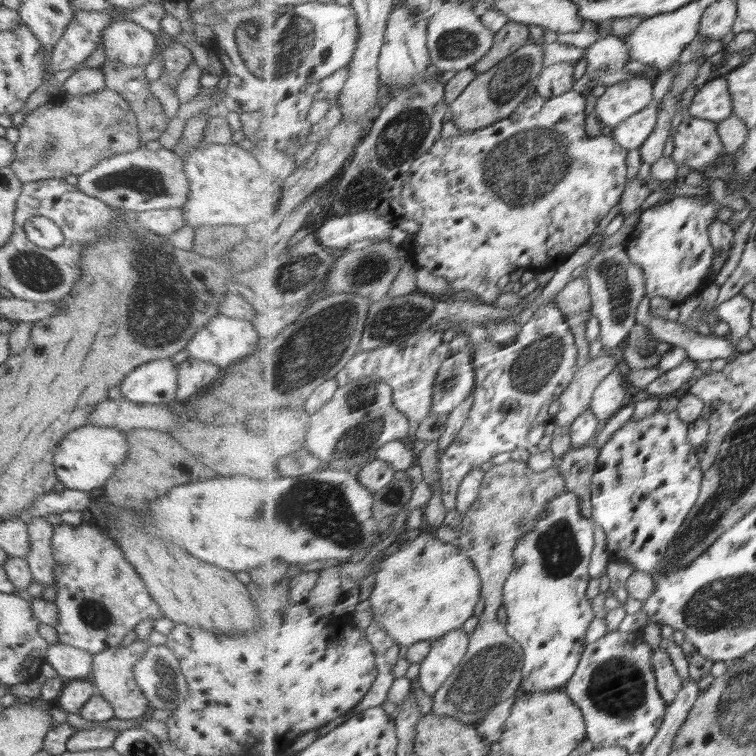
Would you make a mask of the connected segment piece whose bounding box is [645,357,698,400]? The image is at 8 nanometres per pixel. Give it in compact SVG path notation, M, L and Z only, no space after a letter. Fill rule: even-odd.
M688 358L684 362L673 368L671 371L664 373L657 378L645 391L648 397L656 397L660 400L671 395L681 394L682 386L692 378L696 372L698 364L694 358Z

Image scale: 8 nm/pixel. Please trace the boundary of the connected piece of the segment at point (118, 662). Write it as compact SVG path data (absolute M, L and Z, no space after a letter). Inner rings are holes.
M137 640L126 648L120 646L119 648L107 649L93 656L90 679L94 684L95 692L112 705L115 717L119 720L128 722L141 720L142 714L150 708L148 699L143 695L133 673L133 666L140 658L144 658L149 646L149 641Z

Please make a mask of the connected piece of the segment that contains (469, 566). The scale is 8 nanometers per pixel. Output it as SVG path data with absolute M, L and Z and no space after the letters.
M422 533L413 542L400 544L398 552L388 558L383 558L375 569L376 583L369 598L374 613L374 620L383 624L386 630L396 638L402 647L412 647L423 640L437 640L457 629L462 629L473 618L477 604L482 599L482 578L475 568L472 559L464 556L452 556L430 566L414 570L414 546L418 542L430 542L434 535Z

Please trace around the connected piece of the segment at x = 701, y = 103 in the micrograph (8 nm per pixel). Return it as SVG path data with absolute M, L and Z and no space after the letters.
M718 77L706 83L690 104L691 116L717 123L734 115L734 102L730 92L730 82L726 77Z

